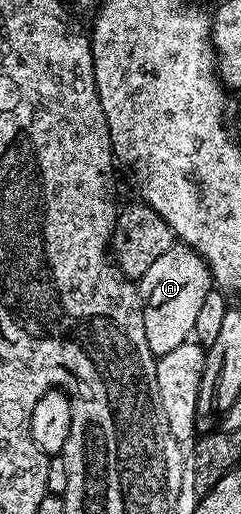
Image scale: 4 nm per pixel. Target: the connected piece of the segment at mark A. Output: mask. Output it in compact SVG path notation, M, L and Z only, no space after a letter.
M174 243L161 258L137 281L139 299L143 301L145 342L156 358L169 354L176 346L192 339L197 326L197 314L205 302L205 294L213 291L211 272L207 263L187 244Z

